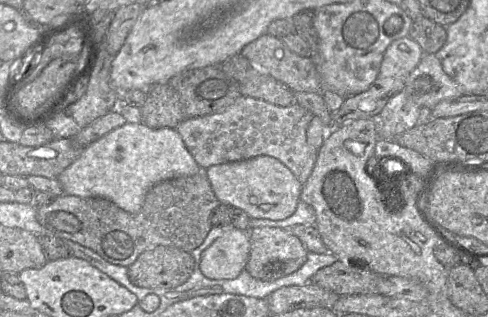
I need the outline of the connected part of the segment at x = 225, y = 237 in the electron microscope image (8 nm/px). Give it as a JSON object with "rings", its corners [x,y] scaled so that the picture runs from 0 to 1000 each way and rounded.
{"rings":[[[463,716],[414,795],[410,852],[430,880],[480,880],[504,842],[510,795],[510,726]]]}

